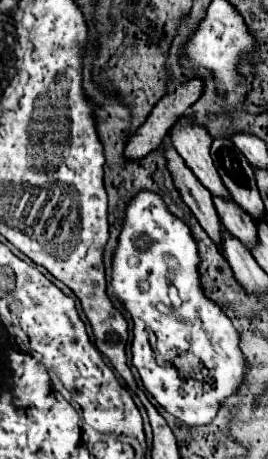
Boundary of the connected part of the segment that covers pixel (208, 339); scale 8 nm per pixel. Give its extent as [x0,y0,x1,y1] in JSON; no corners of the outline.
[112,190,246,426]

